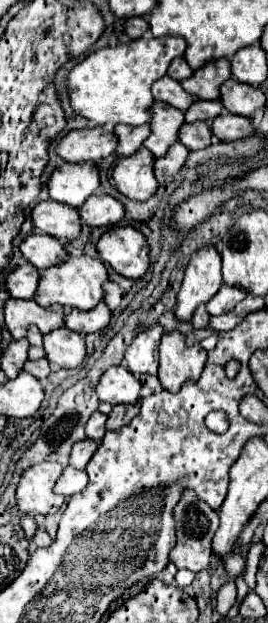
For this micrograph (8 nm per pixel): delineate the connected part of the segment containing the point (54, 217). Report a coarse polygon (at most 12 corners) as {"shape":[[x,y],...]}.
{"shape":[[38,201],[34,227],[60,241],[80,235],[78,211]]}

